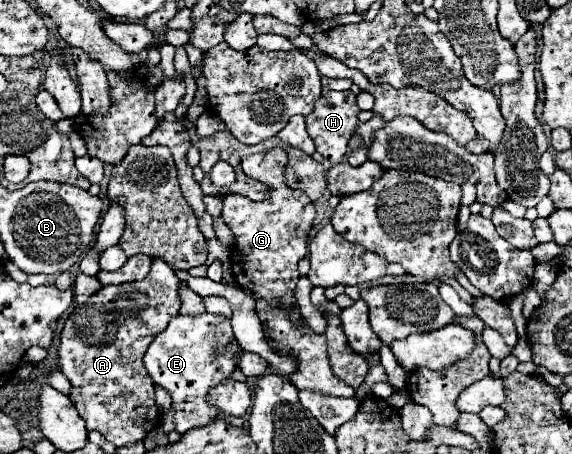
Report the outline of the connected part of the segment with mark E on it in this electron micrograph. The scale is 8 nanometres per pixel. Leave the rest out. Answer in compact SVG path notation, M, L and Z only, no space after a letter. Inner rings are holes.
M210 312L198 316L174 316L166 330L158 334L144 354L144 366L156 386L162 386L172 396L172 414L178 432L190 430L192 426L208 424L216 418L216 410L208 406L206 394L210 386L230 378L236 370L236 354L240 344L232 332L230 318L216 316Z

